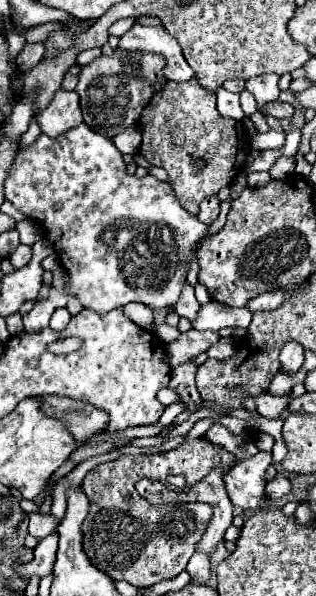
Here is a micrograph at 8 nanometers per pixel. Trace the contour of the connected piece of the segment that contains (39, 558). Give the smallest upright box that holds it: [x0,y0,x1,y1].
[18,532,56,578]

